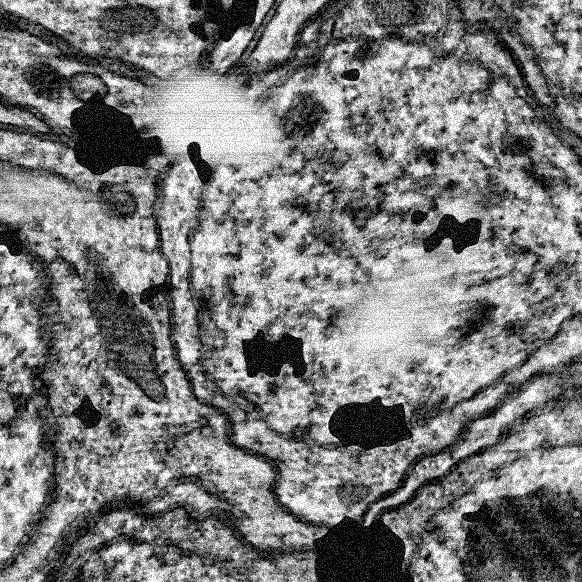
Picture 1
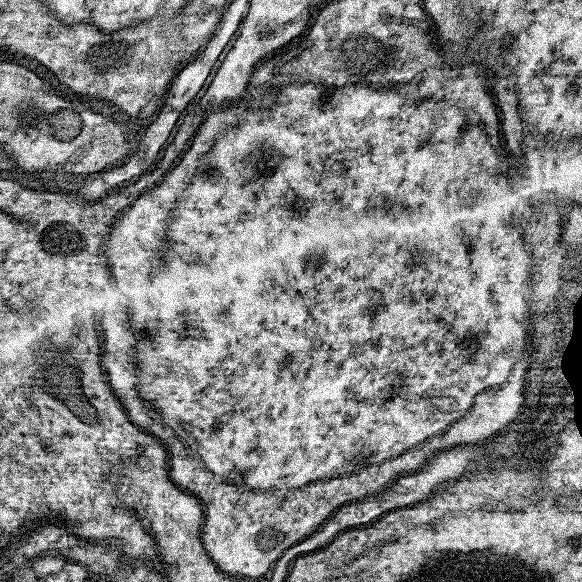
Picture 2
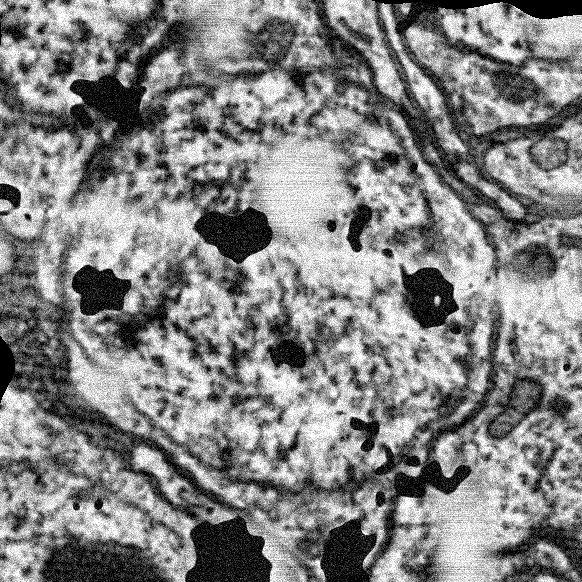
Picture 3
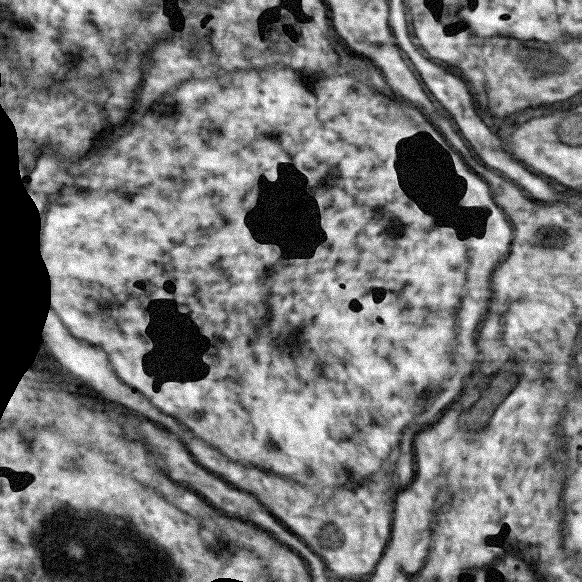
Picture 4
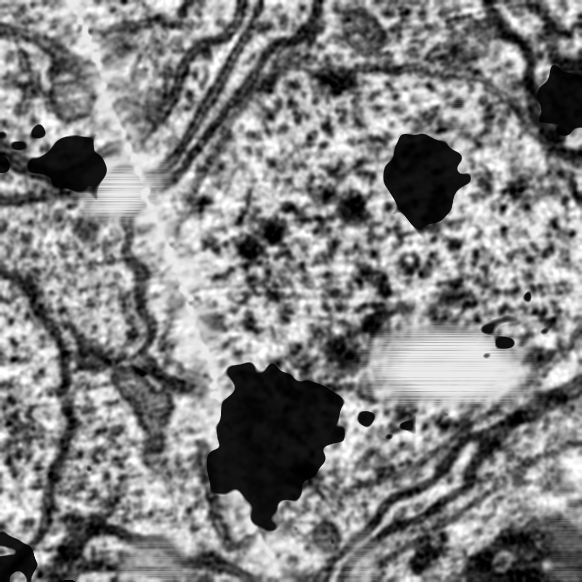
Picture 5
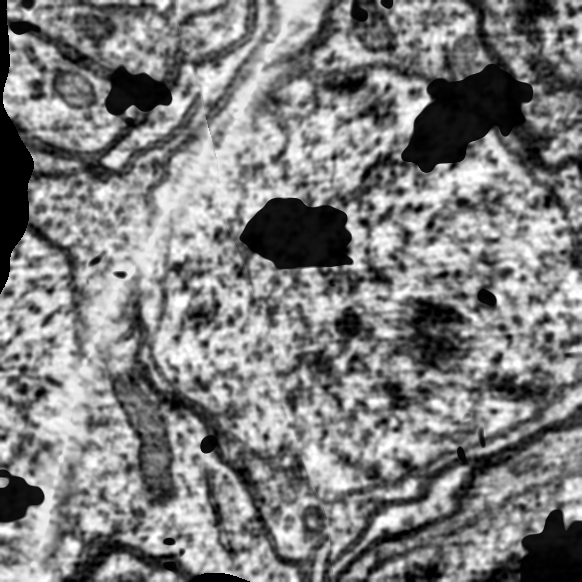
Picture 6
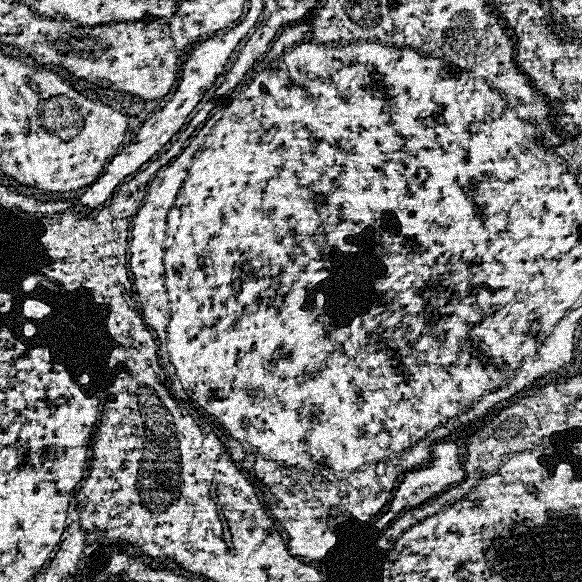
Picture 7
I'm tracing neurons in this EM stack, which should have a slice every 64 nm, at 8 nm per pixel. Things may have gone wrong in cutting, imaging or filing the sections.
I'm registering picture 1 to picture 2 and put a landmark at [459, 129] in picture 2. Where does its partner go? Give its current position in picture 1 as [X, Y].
[486, 81]

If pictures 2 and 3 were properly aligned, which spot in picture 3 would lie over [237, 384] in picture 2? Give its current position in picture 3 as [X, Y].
[371, 355]

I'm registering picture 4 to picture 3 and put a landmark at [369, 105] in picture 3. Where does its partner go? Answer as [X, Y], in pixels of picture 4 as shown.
[384, 106]

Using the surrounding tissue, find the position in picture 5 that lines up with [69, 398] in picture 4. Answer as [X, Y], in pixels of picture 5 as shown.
[571, 412]

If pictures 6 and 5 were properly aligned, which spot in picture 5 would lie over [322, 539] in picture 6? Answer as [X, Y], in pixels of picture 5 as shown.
[336, 556]

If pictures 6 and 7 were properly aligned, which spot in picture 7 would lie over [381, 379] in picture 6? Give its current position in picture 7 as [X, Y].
[387, 353]

